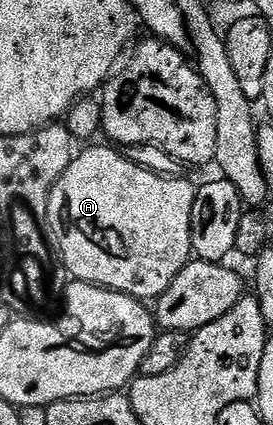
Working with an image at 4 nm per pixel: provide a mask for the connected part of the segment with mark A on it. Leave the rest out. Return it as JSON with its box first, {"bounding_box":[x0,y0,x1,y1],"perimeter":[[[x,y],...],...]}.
{"bounding_box":[44,144,195,300],"perimeter":[[[98,144],[87,145],[87,150],[79,149],[51,188],[44,226],[52,249],[71,279],[139,300],[157,300],[192,258],[190,221],[195,183],[190,183],[186,176],[154,174],[140,168],[113,145],[94,145]]]}

